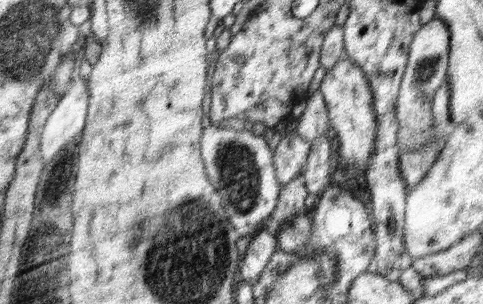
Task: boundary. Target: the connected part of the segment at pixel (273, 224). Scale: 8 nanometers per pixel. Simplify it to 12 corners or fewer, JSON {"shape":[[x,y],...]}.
{"shape":[[304,171],[281,186],[263,228],[277,237],[293,216],[308,212]]}

